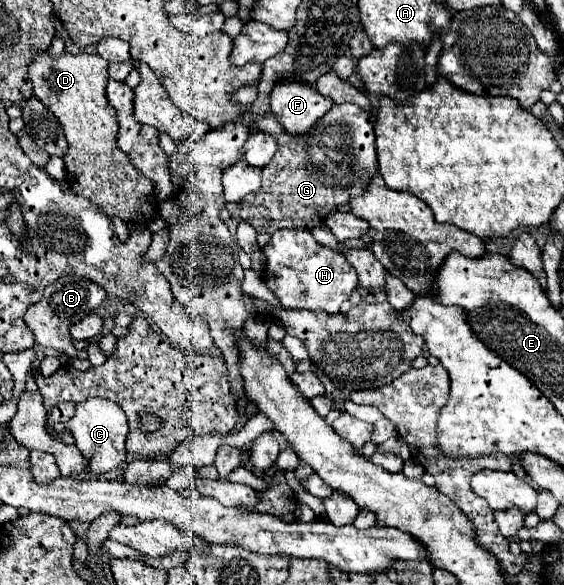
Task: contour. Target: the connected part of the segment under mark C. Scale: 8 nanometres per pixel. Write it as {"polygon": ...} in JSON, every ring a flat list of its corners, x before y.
{"polygon":[[87,399,83,403,77,403,75,415,67,421,67,427,71,429,75,437,77,449,87,457,87,471,93,475,103,475,125,463,127,449,125,449,125,439,129,433,129,423,127,415,115,401,107,399]]}

